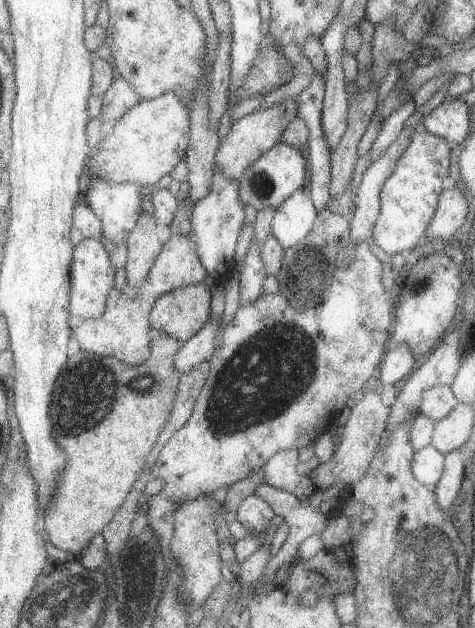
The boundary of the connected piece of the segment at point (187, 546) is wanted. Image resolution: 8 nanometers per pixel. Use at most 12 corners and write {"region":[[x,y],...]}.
{"region":[[213,494],[173,512],[171,560],[197,610],[221,578]]}

